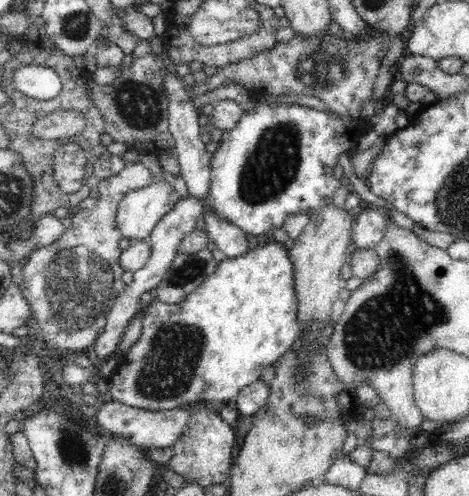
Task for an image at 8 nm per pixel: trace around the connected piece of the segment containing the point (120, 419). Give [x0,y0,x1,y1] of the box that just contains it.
[92,399,188,453]

